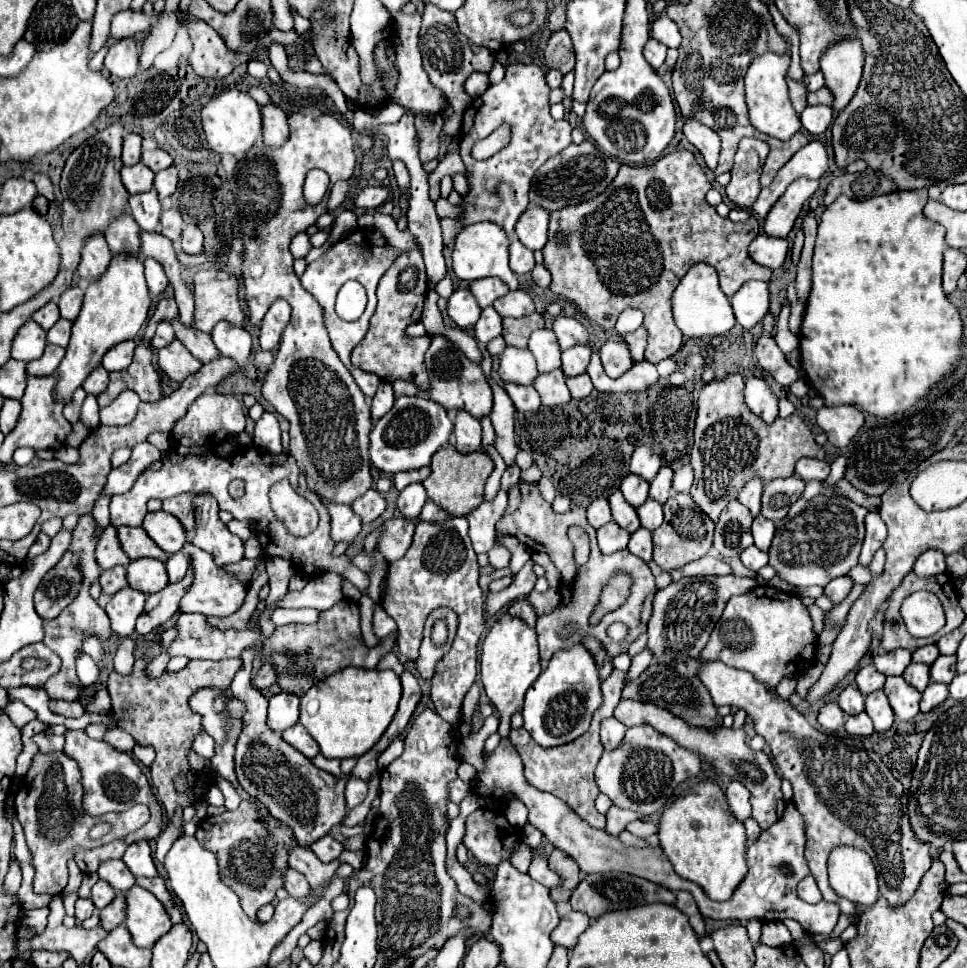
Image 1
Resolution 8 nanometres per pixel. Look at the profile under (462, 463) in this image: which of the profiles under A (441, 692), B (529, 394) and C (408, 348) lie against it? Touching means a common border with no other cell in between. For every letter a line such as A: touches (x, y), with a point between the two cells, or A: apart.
A: touches (457, 516)
B: apart
C: apart

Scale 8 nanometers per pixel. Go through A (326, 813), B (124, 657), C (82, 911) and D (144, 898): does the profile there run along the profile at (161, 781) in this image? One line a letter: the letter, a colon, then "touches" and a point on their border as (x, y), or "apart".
A: touches (236, 672)
B: touches (129, 673)
C: apart
D: apart

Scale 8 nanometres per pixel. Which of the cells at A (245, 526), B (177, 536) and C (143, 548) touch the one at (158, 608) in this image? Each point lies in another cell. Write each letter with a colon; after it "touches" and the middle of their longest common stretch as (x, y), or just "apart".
A: apart
B: apart
C: apart

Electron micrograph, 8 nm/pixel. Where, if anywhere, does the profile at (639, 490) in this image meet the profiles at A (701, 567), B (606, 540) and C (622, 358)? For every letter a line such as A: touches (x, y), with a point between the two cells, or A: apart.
A: apart
B: apart
C: apart

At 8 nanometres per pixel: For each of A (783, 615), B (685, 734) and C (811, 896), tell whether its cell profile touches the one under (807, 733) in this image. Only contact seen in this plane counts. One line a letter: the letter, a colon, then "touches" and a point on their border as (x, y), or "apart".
A: touches (740, 669)
B: touches (775, 768)
C: touches (817, 885)

